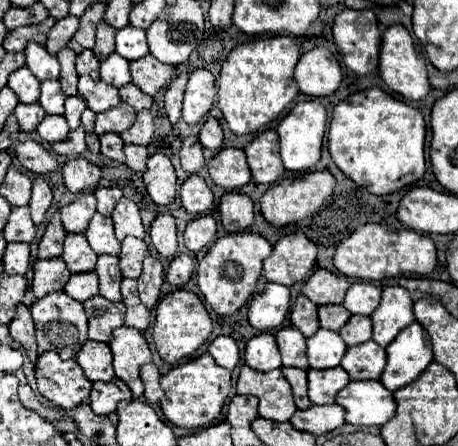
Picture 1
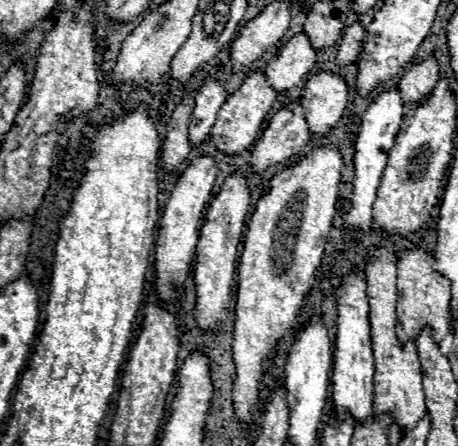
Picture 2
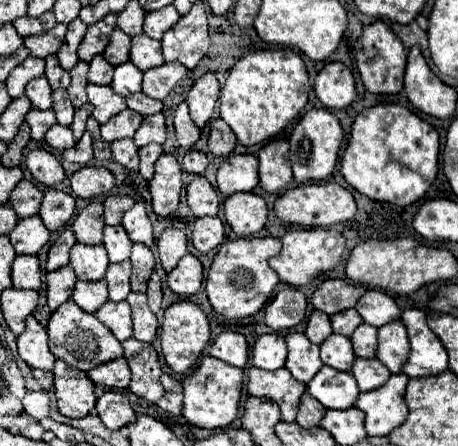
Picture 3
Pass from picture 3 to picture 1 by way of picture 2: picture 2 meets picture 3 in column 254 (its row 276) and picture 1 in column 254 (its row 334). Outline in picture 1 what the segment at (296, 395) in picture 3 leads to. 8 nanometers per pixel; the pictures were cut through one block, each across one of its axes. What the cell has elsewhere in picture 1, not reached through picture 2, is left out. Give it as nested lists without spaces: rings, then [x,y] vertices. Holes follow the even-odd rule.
[[[242,366],[236,392],[242,396],[256,396],[260,400],[258,414],[266,420],[288,422],[296,412],[290,384],[280,368],[272,372],[258,372]]]

